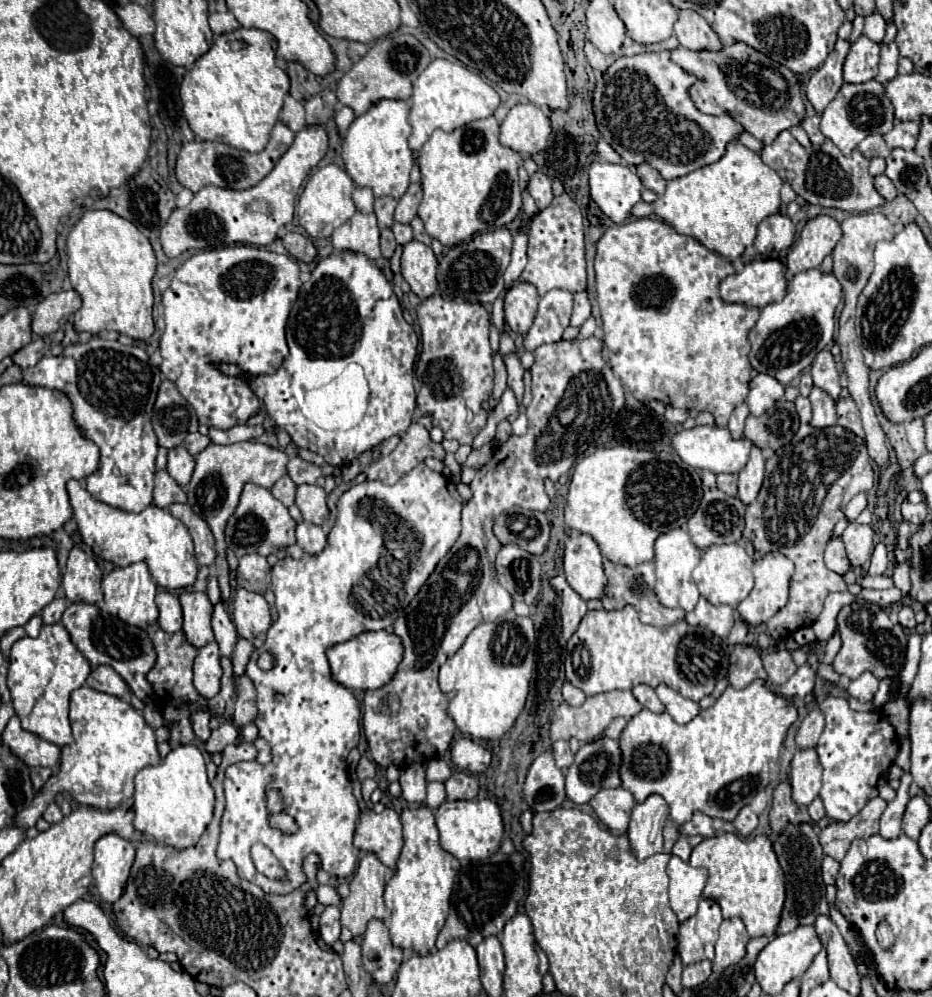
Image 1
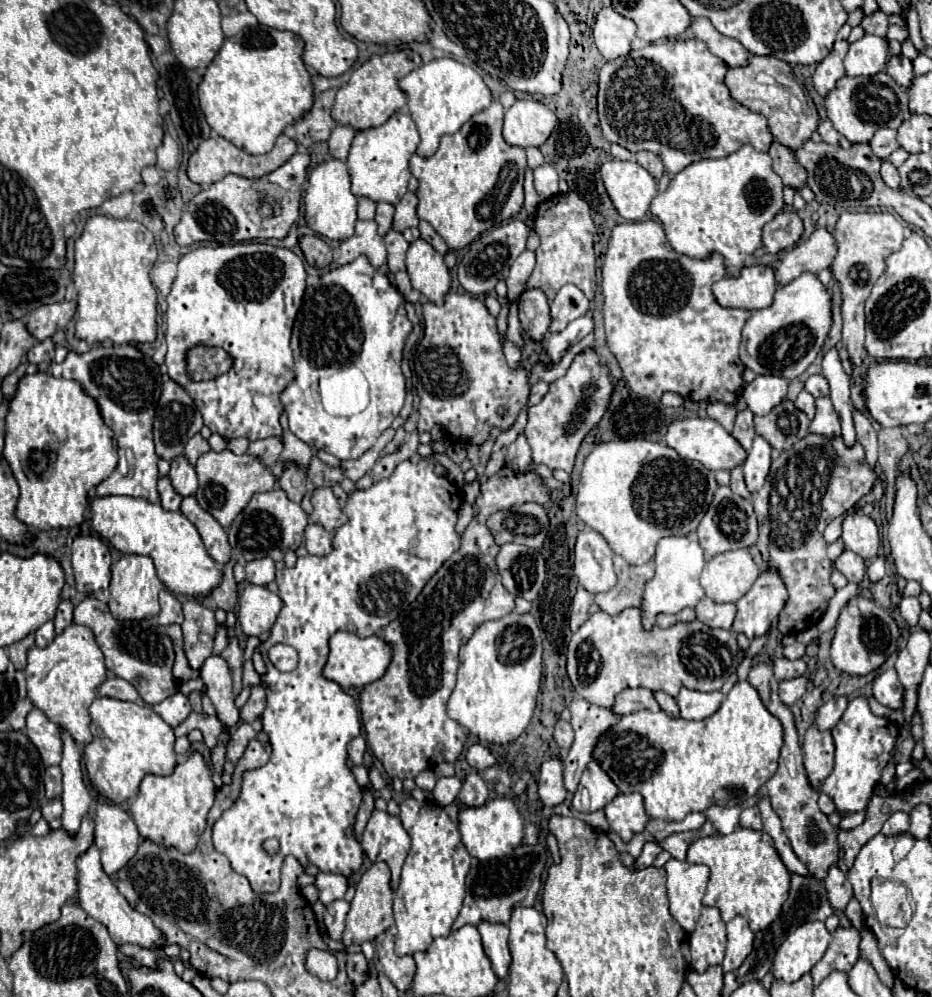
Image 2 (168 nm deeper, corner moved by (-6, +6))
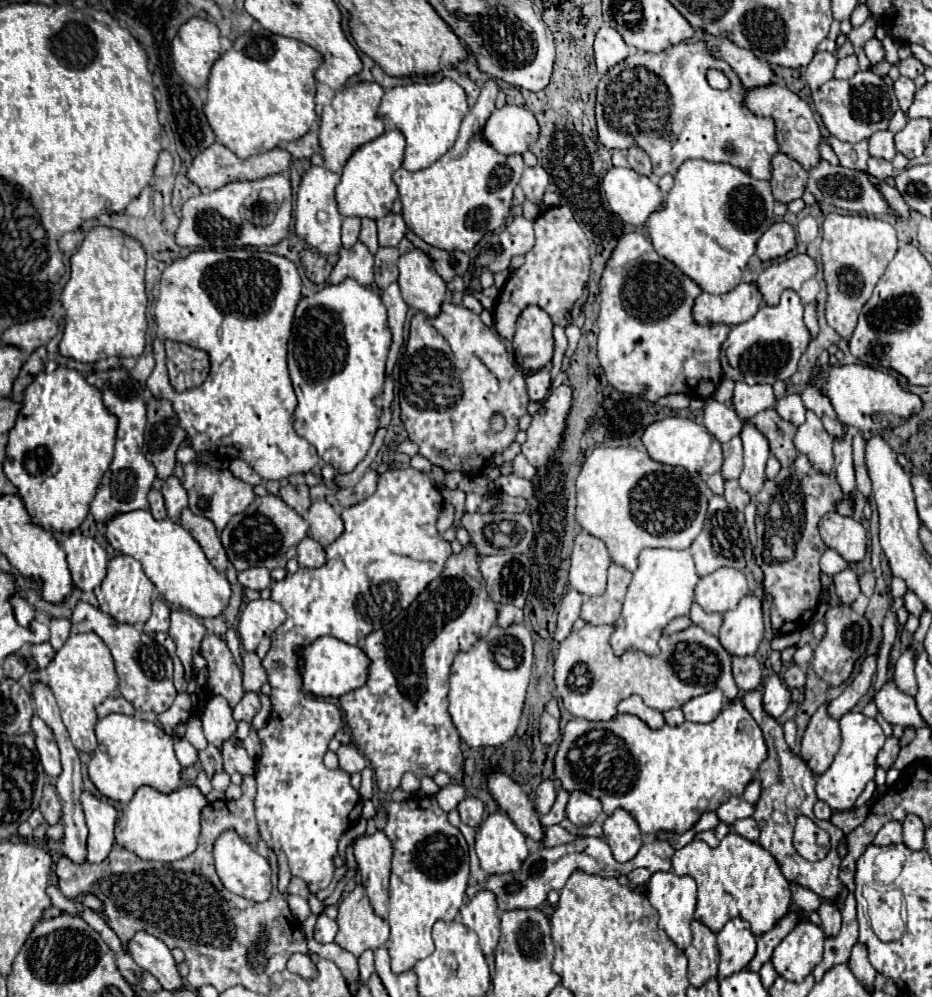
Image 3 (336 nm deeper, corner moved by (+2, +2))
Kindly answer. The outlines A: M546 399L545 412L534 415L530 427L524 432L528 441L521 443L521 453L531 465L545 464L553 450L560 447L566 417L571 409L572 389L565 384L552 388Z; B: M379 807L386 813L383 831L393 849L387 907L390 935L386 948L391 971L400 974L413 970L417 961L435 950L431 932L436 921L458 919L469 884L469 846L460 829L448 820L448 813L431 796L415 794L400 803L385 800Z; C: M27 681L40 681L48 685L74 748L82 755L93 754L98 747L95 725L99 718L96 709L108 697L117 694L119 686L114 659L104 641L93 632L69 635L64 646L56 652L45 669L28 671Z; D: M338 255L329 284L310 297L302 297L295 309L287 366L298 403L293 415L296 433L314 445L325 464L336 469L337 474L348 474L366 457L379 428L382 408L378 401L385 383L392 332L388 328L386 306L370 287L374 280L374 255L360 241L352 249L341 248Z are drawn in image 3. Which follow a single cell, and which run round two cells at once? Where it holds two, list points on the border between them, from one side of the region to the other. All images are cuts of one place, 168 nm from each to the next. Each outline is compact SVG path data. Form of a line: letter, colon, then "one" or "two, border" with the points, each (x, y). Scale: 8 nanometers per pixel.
A: one
B: one
C: one
D: two, border (329, 284), (337, 284), (344, 279), (352, 278), (363, 286), (369, 286)

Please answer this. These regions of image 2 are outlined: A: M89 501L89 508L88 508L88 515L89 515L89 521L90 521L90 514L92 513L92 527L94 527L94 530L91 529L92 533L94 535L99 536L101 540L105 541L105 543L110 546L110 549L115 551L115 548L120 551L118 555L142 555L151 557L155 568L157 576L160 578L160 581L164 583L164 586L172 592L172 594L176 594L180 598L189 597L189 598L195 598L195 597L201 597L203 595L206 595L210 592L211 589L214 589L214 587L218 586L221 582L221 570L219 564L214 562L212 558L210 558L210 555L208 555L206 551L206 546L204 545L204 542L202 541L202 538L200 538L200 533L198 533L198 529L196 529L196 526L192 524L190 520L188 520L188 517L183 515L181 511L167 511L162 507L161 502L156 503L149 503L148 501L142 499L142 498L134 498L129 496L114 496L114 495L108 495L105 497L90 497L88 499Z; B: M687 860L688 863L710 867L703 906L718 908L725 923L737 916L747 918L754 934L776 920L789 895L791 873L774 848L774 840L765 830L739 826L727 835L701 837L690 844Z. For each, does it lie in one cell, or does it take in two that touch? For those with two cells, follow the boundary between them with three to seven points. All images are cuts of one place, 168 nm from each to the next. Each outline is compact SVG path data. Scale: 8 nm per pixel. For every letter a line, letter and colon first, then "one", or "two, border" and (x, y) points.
A: one
B: one

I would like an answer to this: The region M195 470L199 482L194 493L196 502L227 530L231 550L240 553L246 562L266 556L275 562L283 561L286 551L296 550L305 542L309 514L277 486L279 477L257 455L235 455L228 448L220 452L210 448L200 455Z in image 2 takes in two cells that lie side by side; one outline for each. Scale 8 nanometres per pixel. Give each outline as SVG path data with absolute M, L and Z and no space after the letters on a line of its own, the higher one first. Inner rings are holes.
M210 448L210 451L200 455L195 464L195 470L199 482L194 493L196 502L204 511L208 511L212 517L215 517L224 530L229 529L234 518L241 514L252 495L275 489L279 478L257 455L247 452L243 455L235 455L228 448L220 452Z
M276 486L271 491L252 495L241 514L234 518L227 530L231 550L242 555L246 562L270 556L273 561L283 561L286 551L296 550L305 542L304 532L309 525L306 514L298 503L291 501L283 489Z

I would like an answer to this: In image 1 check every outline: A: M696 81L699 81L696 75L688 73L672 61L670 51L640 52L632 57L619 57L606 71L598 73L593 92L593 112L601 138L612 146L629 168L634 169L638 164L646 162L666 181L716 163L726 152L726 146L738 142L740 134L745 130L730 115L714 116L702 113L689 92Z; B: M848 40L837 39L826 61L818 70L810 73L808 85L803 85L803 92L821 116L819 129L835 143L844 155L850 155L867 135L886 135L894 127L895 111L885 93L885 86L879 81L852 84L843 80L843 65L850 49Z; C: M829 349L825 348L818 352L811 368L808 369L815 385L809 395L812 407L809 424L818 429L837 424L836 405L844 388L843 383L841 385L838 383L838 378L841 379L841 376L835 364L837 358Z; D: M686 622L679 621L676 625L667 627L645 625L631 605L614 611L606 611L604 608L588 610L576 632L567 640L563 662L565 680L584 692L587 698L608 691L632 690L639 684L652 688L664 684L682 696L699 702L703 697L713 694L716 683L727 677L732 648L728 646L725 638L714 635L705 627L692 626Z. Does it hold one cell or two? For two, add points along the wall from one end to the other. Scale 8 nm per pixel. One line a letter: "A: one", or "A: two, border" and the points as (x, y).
A: one
B: two, border (844, 82), (831, 99), (820, 115)
C: two, border (815, 387), (821, 388), (836, 402)
D: one

